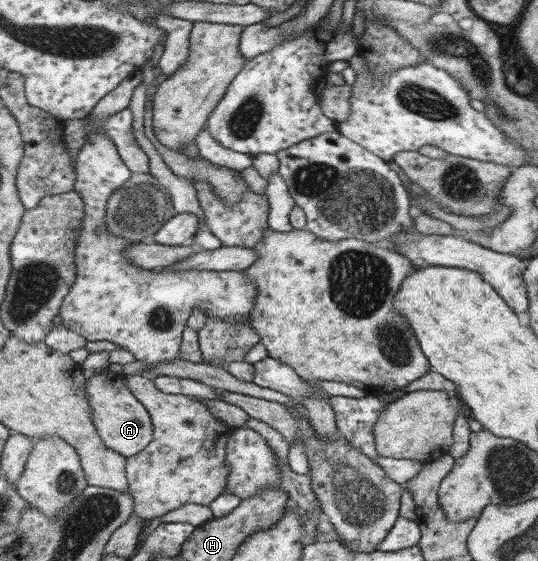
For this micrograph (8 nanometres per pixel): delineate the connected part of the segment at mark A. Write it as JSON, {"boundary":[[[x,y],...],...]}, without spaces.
{"boundary":[[[102,370],[85,379],[84,391],[90,407],[90,419],[102,440],[112,451],[125,458],[138,453],[152,439],[152,425],[146,408],[132,396],[128,386],[124,384],[124,373]]]}

